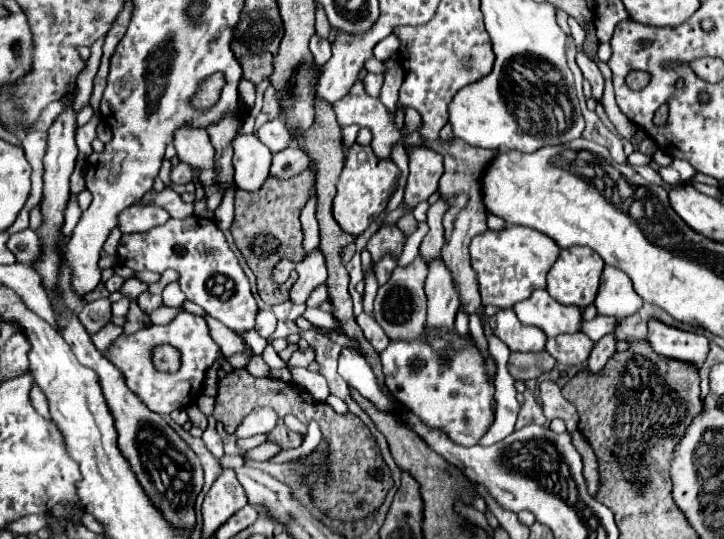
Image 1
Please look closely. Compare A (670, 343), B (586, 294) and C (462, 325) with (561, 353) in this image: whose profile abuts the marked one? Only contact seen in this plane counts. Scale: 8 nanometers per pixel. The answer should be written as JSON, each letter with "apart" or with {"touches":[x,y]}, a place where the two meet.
{"A":"apart","B":"apart","C":"apart"}

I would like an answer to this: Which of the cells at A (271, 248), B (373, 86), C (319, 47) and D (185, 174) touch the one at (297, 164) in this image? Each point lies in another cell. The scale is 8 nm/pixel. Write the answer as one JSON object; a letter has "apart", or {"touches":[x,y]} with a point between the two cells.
{"A":{"touches":[289,178]},"B":"apart","C":"apart","D":"apart"}

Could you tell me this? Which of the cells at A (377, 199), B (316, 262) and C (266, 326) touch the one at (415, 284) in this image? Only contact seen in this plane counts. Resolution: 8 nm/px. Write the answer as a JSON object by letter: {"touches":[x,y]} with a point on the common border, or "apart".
{"A":"apart","B":"apart","C":"apart"}

